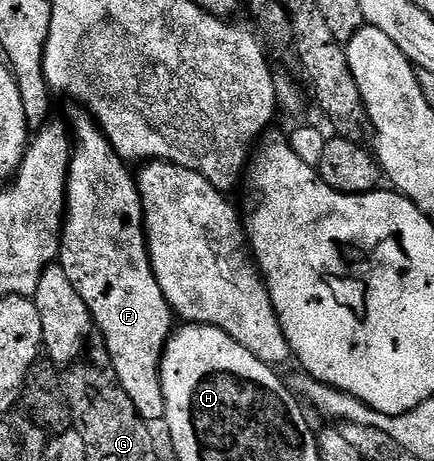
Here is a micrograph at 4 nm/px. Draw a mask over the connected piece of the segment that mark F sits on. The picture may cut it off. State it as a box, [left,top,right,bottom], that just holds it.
[58,114,176,422]

